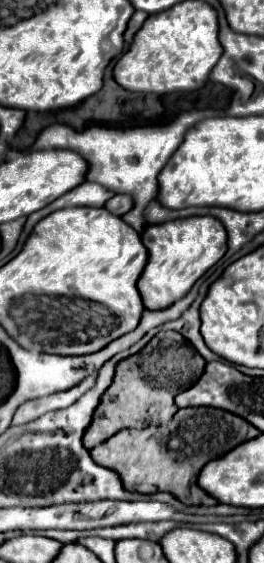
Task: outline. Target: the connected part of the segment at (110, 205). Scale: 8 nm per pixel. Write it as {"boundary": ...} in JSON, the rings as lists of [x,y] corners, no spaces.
{"boundary":[[[115,194],[113,198],[109,198],[109,202],[105,202],[105,208],[117,216],[123,216],[125,212],[129,212],[131,206],[133,206],[133,200],[127,194]]]}

